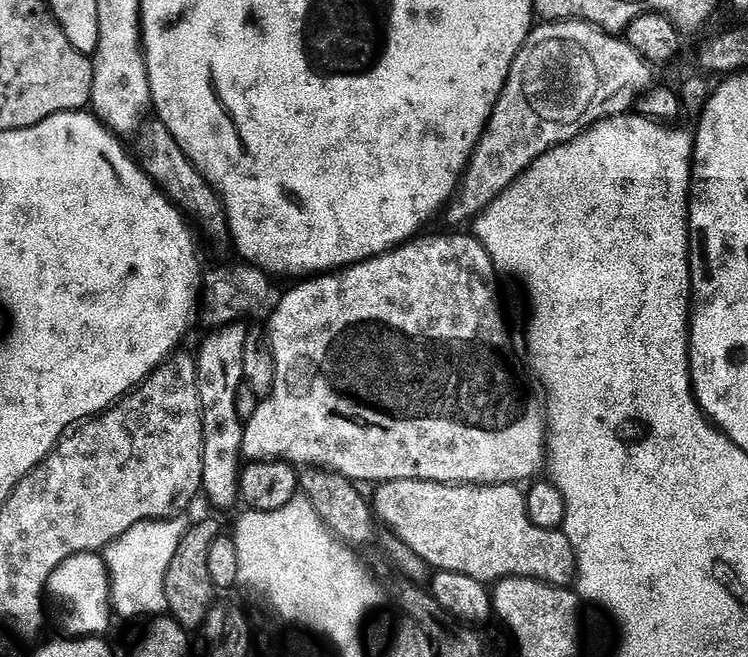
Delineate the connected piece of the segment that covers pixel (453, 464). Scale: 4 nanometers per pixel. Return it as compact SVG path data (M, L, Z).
M452 230L449 236L428 236L421 234L399 248L393 248L391 252L383 252L381 256L375 256L369 260L363 260L361 264L354 264L350 268L337 270L331 274L321 274L315 278L305 279L297 288L292 288L288 293L281 295L276 301L276 309L267 317L266 335L268 343L272 346L272 357L276 373L274 374L274 386L269 396L263 397L259 401L254 414L244 425L244 450L243 455L249 461L254 460L287 460L293 466L319 466L328 468L332 472L337 472L345 476L347 480L361 482L360 480L376 480L383 482L386 480L425 480L426 482L438 482L439 484L514 484L519 485L520 480L531 481L536 471L546 462L546 430L542 425L539 415L527 416L528 408L524 405L524 400L520 397L520 388L516 385L516 376L512 373L512 368L508 365L508 328L504 325L504 312L500 309L500 284L496 268L492 265L490 254L475 235L463 236L463 231Z

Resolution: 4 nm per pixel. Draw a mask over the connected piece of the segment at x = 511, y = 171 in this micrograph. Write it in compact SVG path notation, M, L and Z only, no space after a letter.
M561 20L544 22L533 27L522 50L518 50L510 66L506 86L490 114L482 138L476 144L474 154L468 163L468 171L460 181L458 189L460 204L453 203L447 209L446 217L448 216L452 226L464 226L460 224L466 223L468 219L469 223L479 216L483 208L516 181L539 156L559 144L570 142L574 137L583 134L587 128L591 128L601 119L603 112L600 111L607 104L614 103L616 96L622 95L623 92L635 93L643 89L649 83L648 71L649 65L640 60L627 39L603 32L593 24L586 24L582 20Z

